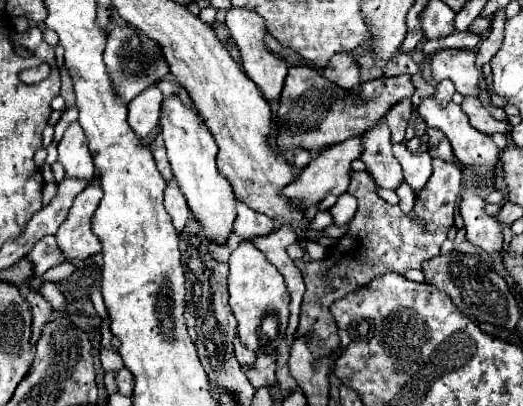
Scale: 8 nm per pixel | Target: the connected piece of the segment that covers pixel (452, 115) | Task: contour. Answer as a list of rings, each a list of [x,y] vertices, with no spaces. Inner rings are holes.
[[[426,98],[420,106],[418,106],[418,114],[424,118],[424,122],[432,128],[438,128],[446,134],[446,138],[450,140],[452,144],[452,152],[454,156],[458,158],[458,162],[468,168],[474,176],[480,178],[480,182],[484,186],[492,186],[494,182],[494,174],[496,174],[496,168],[498,168],[498,162],[500,162],[500,150],[496,148],[496,144],[492,142],[490,136],[478,132],[476,128],[470,126],[468,122],[468,116],[462,112],[462,108],[458,104],[448,104],[444,108],[440,108],[432,98]]]

